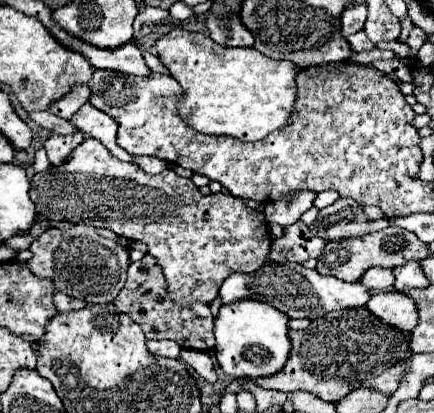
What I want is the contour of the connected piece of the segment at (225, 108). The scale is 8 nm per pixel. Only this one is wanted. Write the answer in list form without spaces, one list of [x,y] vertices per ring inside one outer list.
[[[172,29],[156,43],[156,53],[170,69],[170,75],[182,85],[184,101],[178,105],[180,117],[196,131],[208,135],[230,135],[242,141],[260,141],[268,133],[286,127],[296,117],[296,67],[292,61],[274,61],[264,53],[250,49],[230,49],[214,43],[202,33],[190,33],[184,29]]]

